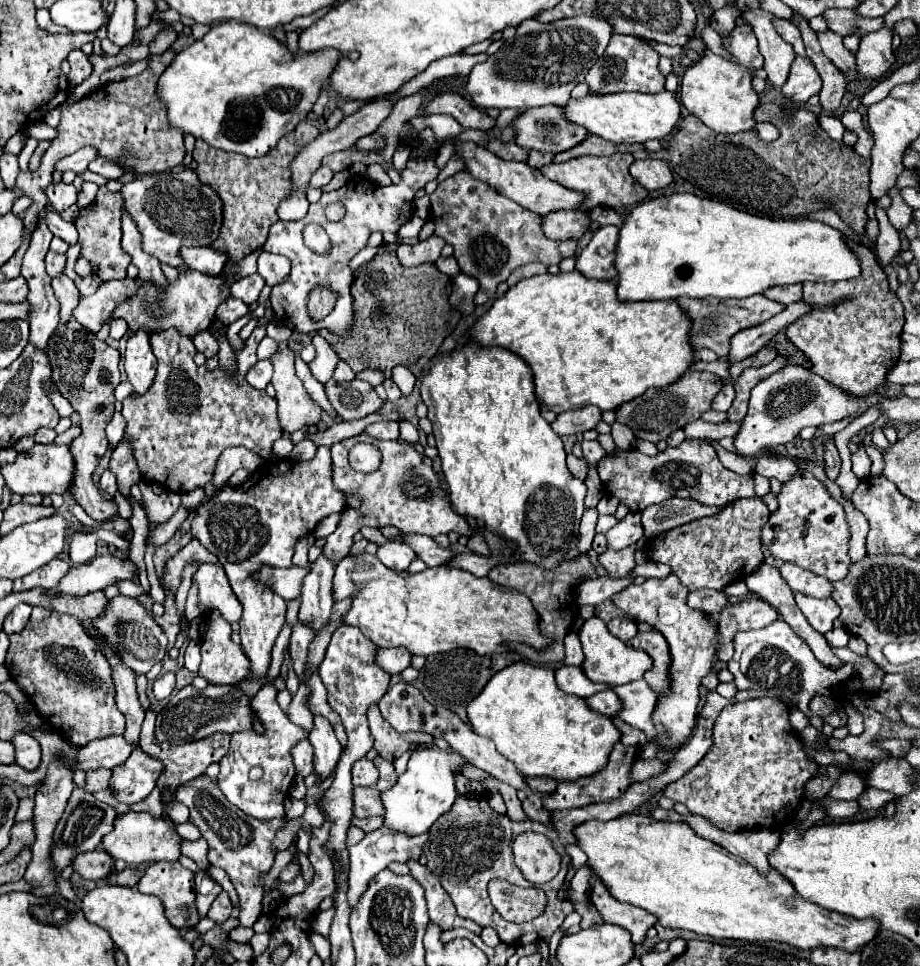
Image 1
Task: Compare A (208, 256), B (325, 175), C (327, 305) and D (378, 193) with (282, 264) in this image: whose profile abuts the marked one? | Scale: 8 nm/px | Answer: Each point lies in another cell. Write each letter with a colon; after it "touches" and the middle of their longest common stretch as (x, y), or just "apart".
A: apart
B: apart
C: apart
D: touches (283, 256)

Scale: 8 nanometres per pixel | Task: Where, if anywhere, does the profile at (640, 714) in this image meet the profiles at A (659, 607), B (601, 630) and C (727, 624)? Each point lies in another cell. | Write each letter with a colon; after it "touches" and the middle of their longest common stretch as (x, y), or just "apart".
A: touches (653, 722)
B: touches (628, 682)
C: apart

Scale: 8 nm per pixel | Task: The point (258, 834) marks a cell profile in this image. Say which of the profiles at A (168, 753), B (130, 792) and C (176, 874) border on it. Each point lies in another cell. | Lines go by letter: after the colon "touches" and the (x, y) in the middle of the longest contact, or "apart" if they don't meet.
A: touches (188, 781)
B: apart
C: apart

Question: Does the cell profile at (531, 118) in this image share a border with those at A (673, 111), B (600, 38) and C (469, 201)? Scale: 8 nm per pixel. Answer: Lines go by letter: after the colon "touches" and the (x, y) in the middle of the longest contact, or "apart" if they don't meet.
A: touches (573, 122)
B: touches (542, 106)
C: apart

